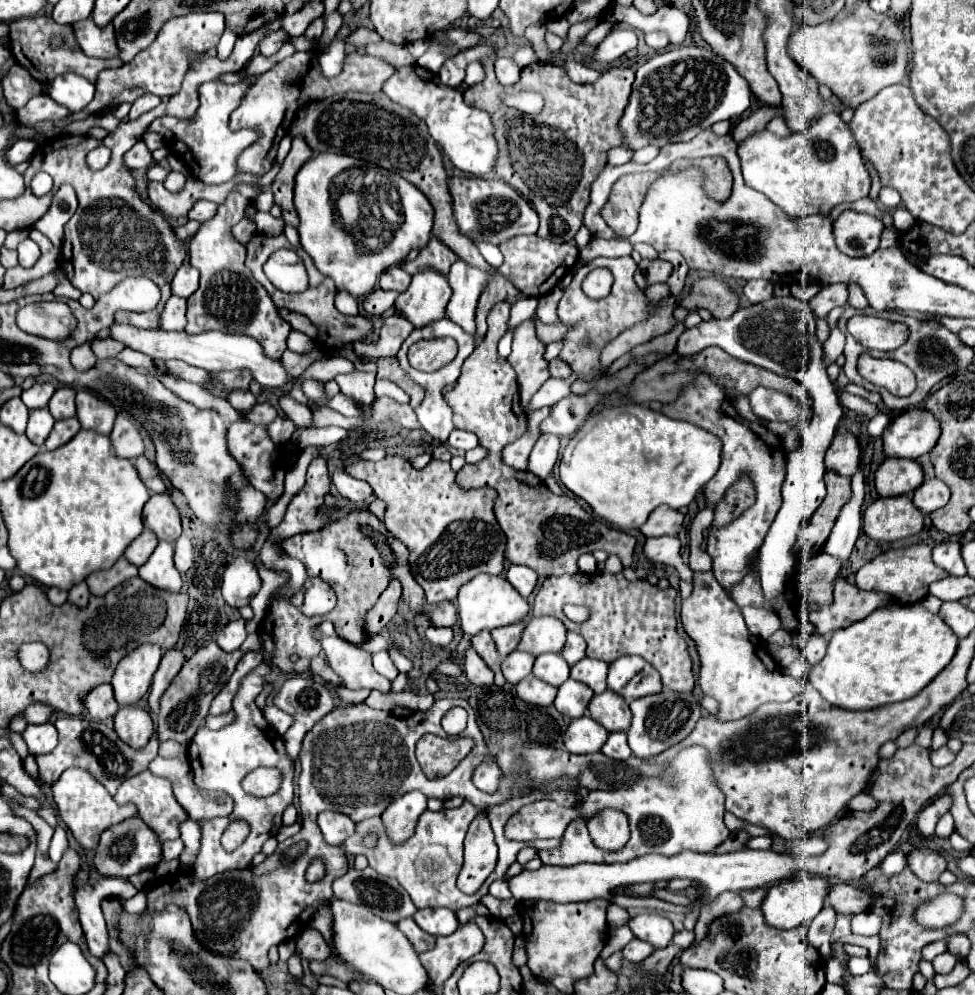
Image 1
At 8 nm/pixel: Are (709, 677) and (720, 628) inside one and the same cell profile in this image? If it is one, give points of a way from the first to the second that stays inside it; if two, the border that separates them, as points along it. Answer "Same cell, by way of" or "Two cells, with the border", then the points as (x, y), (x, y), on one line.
Same cell, by way of (713, 653)

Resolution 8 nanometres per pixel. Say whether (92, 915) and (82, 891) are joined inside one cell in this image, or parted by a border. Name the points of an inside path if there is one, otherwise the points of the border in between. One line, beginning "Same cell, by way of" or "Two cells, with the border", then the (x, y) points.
Same cell, by way of (88, 903)

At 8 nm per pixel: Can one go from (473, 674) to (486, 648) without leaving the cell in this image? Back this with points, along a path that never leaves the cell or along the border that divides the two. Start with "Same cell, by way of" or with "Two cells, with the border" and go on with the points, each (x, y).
Two cells, with the border (472, 647), (480, 655), (480, 658), (484, 660), (484, 662), (486, 662), (486, 664), (492, 669), (492, 672), (494, 672), (494, 684)

